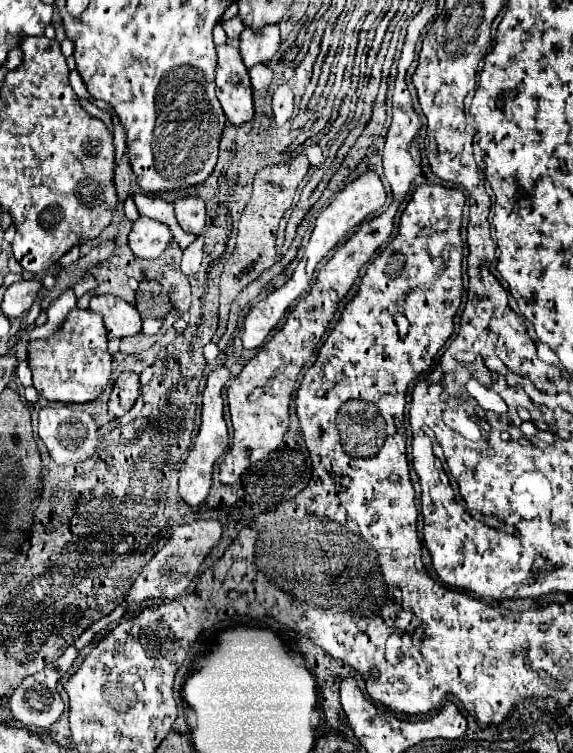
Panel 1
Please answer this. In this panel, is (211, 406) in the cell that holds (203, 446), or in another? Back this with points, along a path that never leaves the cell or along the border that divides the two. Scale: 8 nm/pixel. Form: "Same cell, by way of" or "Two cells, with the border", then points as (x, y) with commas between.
Same cell, by way of (212, 426)

